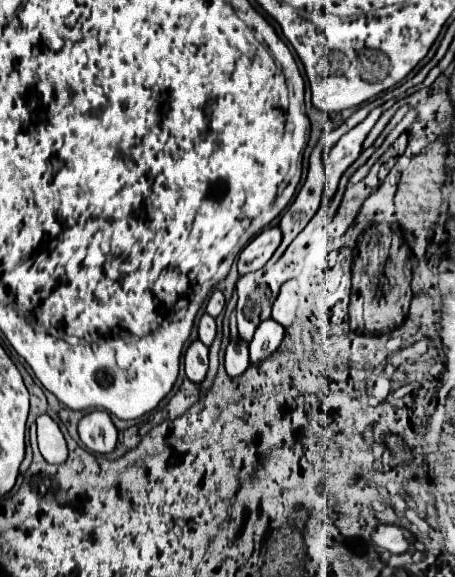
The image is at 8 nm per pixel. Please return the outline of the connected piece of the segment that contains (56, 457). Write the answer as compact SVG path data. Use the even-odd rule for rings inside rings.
M49 414L37 418L37 440L39 440L39 450L47 462L63 464L67 460L69 456L67 442L57 422Z

